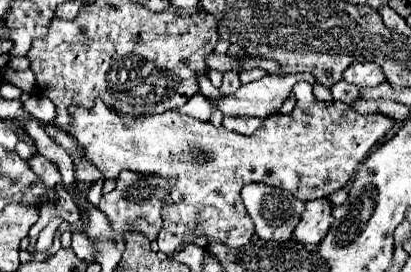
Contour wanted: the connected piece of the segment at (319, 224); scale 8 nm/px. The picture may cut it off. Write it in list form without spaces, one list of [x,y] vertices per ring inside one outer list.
[[[329,198],[309,200],[305,202],[305,212],[301,214],[301,222],[295,228],[293,240],[303,242],[305,246],[315,246],[321,242],[323,234],[327,234],[329,226],[333,224],[333,204]]]

